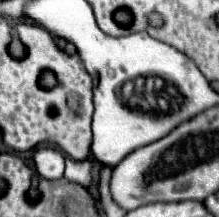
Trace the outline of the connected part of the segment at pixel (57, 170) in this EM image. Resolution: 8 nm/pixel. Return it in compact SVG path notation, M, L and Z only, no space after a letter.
M38 146L34 150L34 166L44 178L58 180L64 176L64 154L50 146Z

